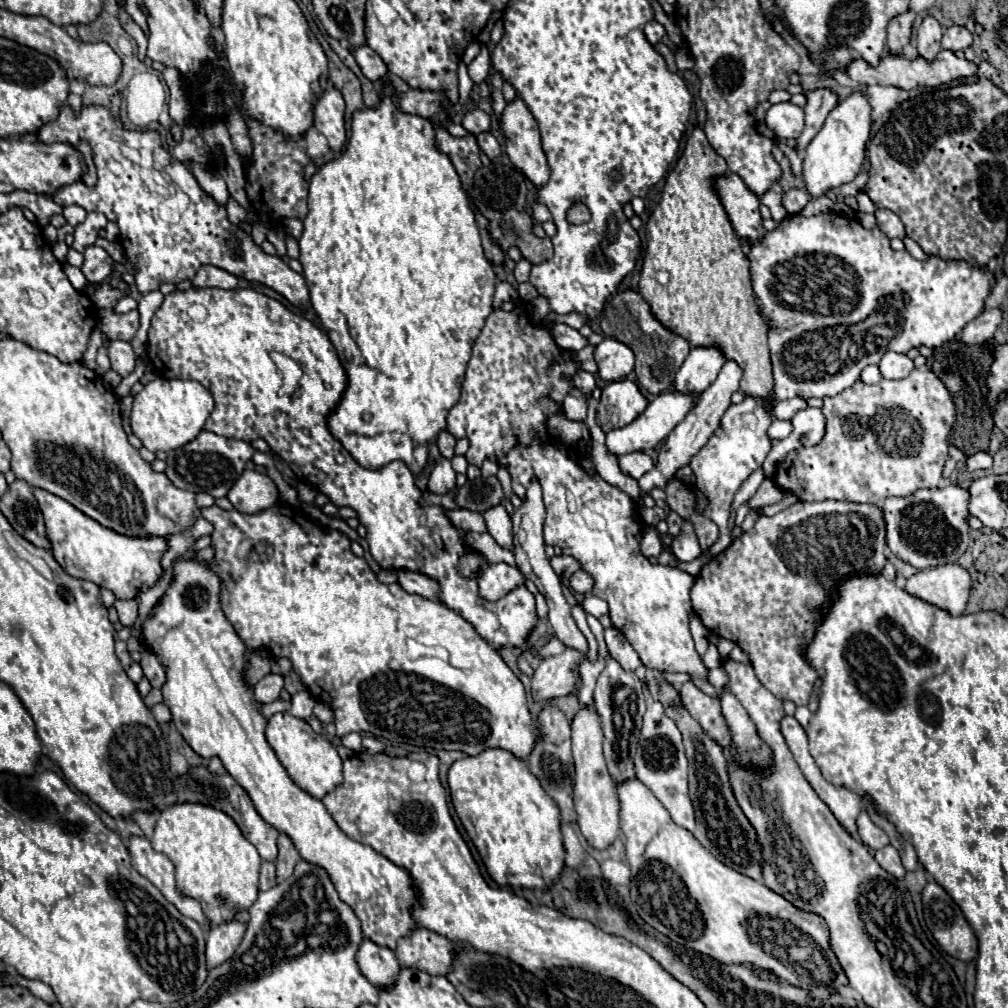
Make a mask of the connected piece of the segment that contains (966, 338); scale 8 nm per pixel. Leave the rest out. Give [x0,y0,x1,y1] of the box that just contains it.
[960,308,1002,346]

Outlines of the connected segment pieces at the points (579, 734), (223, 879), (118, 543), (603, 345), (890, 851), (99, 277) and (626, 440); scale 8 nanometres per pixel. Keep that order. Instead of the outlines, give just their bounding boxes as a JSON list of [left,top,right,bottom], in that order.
[[572,706,620,850],[150,804,262,924],[32,488,168,600],[594,338,634,382],[876,846,906,878],[82,246,114,284],[606,392,696,456]]

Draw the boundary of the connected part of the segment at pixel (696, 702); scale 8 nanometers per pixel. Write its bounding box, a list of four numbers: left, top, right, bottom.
[680,682,732,750]

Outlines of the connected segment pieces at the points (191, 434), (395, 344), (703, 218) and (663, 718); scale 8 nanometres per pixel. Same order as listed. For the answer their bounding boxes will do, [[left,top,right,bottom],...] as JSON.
[[130,378,214,452],[298,88,496,476],[638,128,772,408],[634,700,694,830]]

